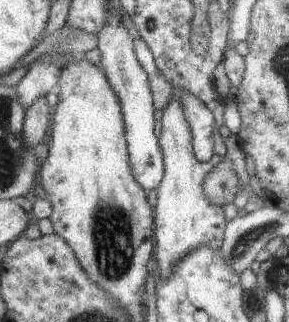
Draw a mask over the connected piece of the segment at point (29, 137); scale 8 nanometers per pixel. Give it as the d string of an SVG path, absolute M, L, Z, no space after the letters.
M39 99L31 109L27 109L24 122L24 144L26 149L35 152L35 147L41 146L43 139L47 137L51 112L53 108L47 103L47 99Z

